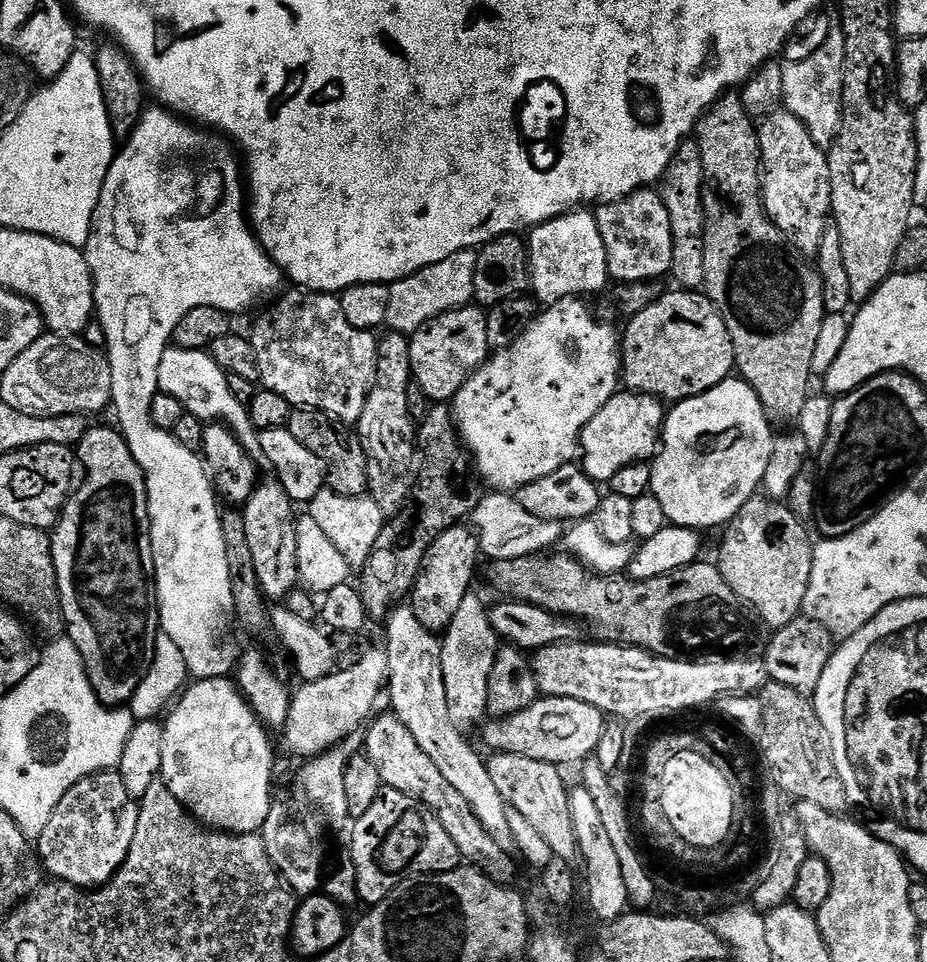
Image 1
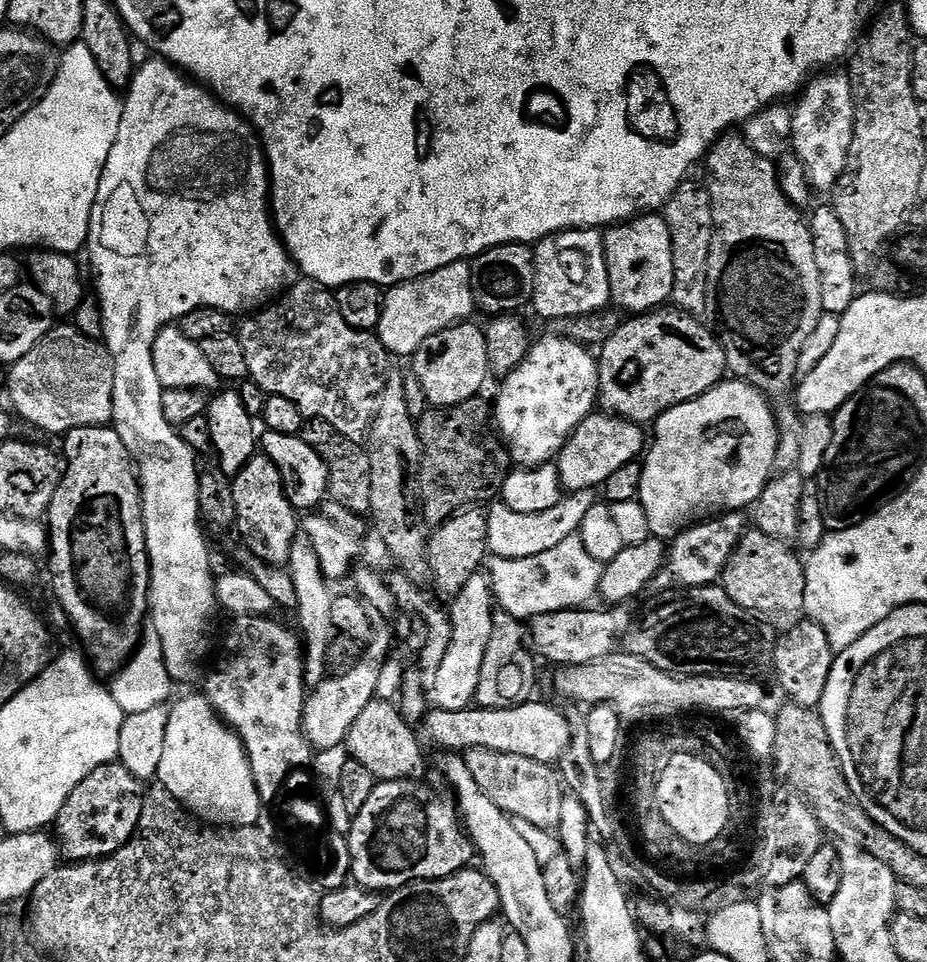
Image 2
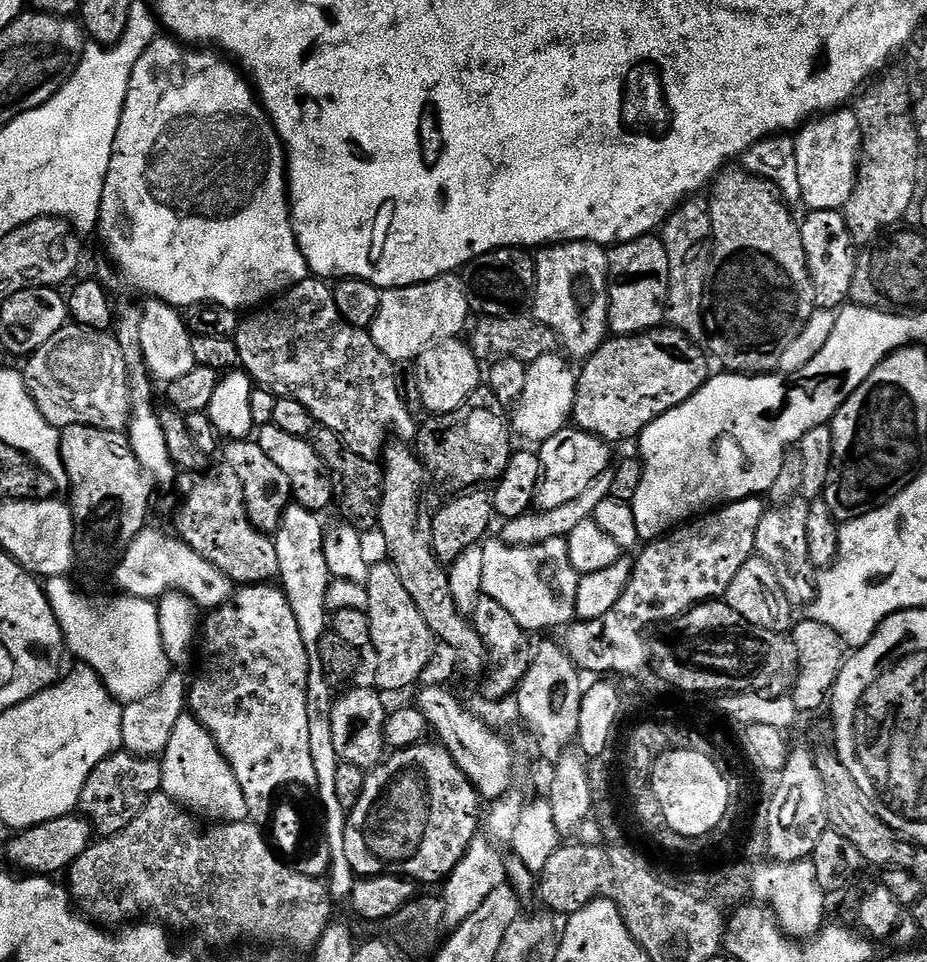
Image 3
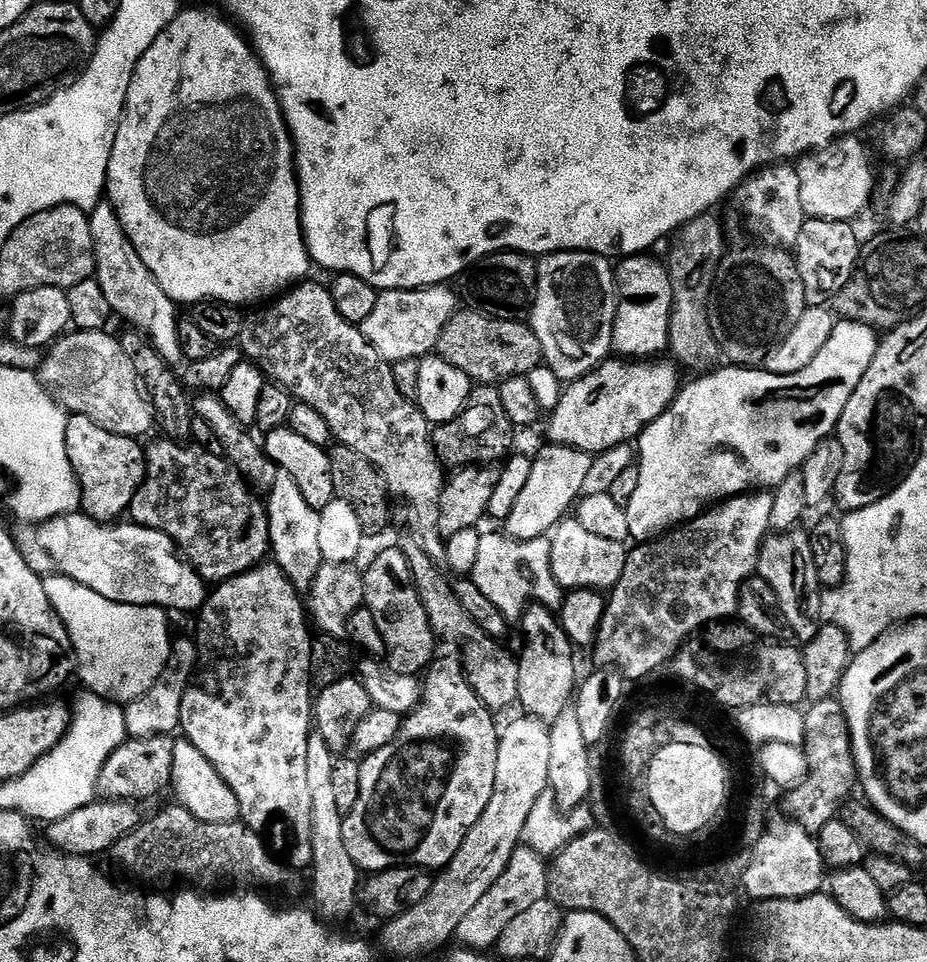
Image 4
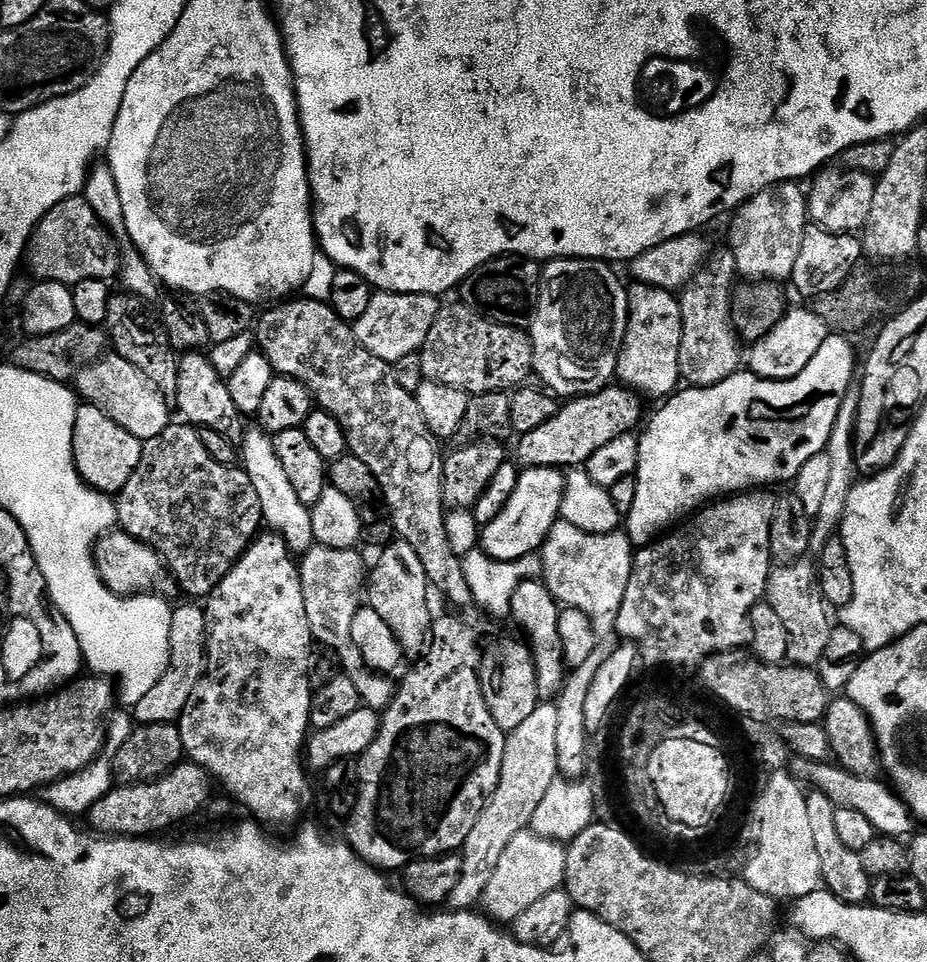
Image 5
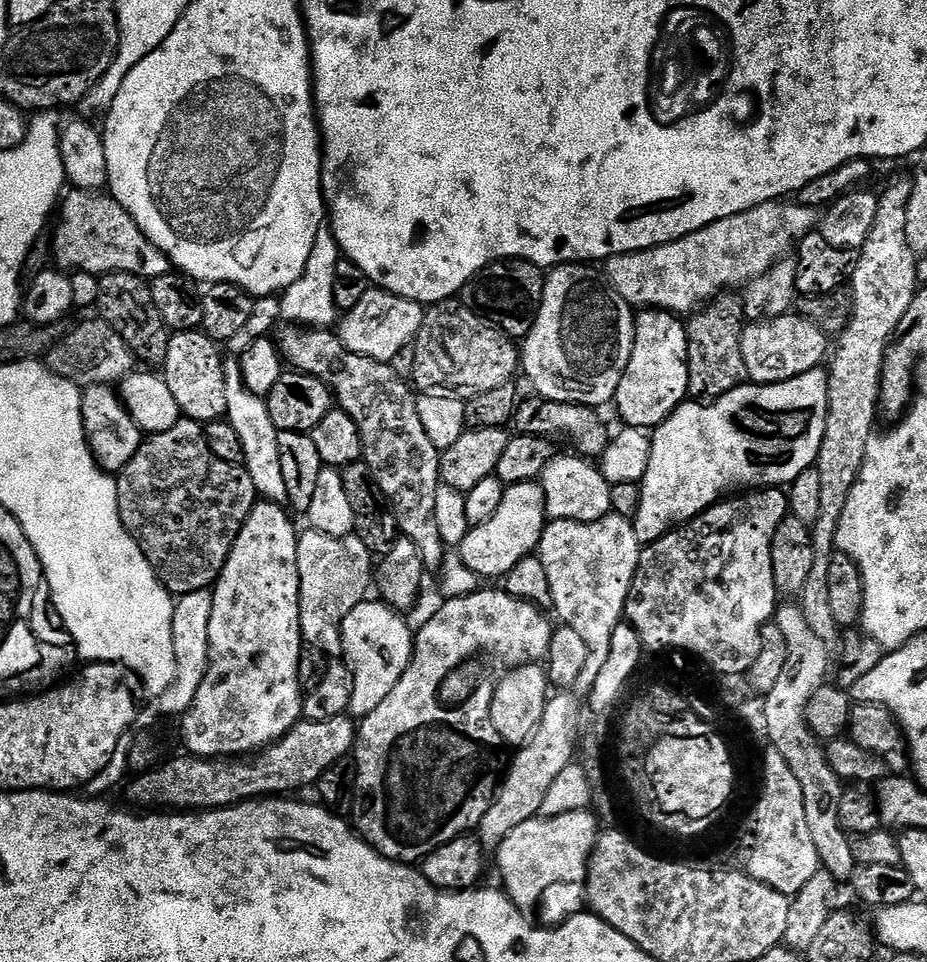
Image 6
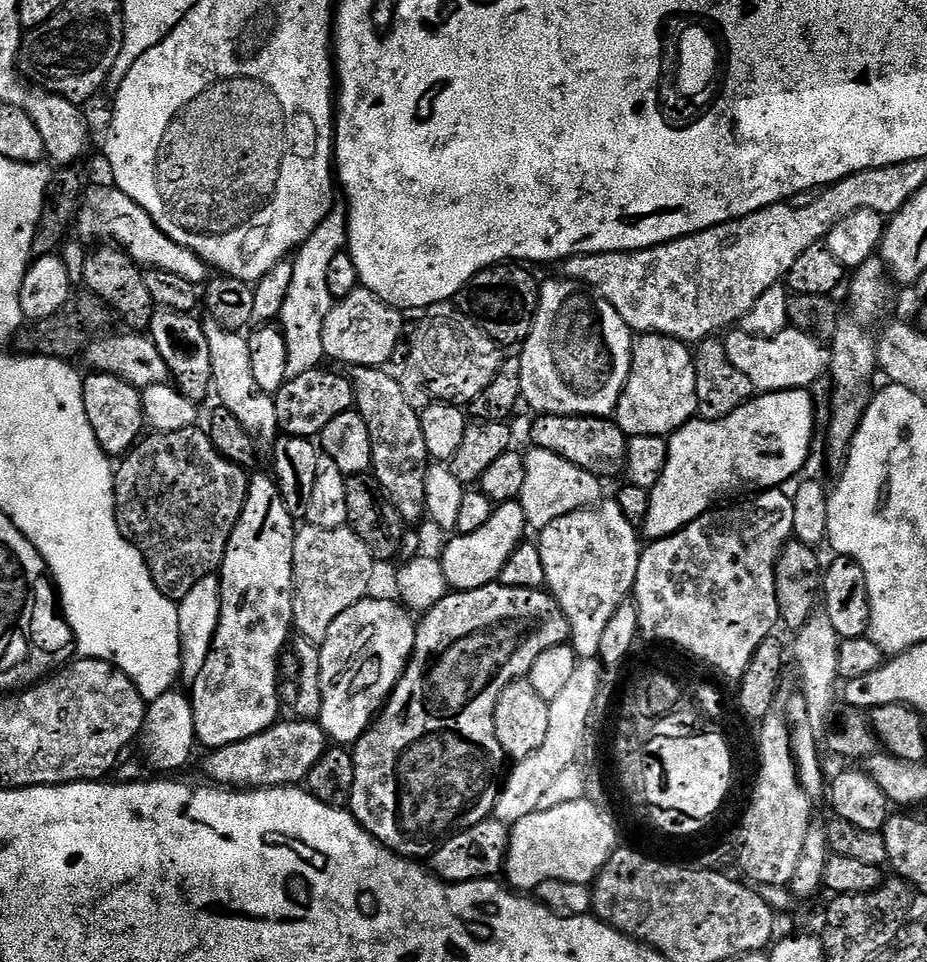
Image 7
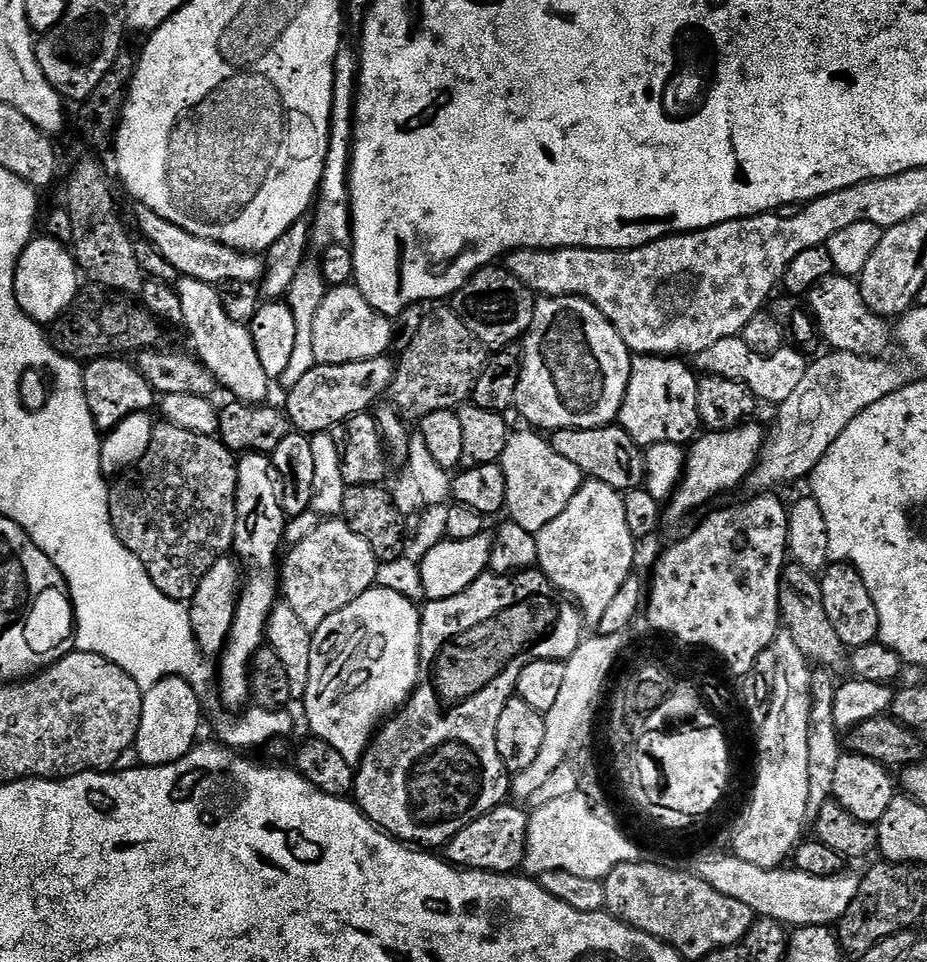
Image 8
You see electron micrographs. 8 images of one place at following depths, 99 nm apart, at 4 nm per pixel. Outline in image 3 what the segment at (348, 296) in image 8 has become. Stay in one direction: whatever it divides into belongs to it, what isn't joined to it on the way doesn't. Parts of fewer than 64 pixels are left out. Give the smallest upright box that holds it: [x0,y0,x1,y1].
[370,274,470,362]

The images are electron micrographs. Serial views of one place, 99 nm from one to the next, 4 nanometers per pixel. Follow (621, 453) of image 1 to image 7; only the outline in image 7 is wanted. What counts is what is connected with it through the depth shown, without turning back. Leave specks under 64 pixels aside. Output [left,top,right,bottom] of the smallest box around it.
[439,502,528,592]

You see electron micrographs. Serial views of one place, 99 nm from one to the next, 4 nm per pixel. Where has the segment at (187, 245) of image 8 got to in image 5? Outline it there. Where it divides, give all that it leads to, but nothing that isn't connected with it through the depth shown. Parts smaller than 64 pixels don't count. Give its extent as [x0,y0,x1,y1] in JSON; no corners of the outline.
[26,195,121,285]

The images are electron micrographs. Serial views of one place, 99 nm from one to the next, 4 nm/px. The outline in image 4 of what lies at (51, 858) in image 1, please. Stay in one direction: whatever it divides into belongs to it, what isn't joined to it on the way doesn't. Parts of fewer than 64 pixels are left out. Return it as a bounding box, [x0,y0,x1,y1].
[96,736,176,800]

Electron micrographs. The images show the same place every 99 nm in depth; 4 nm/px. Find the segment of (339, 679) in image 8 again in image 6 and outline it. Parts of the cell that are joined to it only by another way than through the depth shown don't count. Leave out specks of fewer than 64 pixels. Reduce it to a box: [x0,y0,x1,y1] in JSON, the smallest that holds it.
[340,599,413,718]

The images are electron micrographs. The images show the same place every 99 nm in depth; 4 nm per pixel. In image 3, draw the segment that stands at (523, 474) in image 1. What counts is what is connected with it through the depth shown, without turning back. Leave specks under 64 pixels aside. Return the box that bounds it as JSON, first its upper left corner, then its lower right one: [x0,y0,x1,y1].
[514,355,577,442]

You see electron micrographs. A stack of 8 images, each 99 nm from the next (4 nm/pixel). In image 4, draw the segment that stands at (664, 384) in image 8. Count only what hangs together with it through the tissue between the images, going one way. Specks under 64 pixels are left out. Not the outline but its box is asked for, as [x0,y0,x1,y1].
[612,254,672,360]

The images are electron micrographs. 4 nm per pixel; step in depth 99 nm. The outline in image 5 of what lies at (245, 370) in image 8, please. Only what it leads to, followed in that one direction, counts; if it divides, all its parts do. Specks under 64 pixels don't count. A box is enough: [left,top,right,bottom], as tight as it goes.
[242,426,316,554]

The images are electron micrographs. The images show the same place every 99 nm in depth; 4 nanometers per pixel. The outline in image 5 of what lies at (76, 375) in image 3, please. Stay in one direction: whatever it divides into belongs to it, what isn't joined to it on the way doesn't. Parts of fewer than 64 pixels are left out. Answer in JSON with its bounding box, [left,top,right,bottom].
[74,354,170,440]

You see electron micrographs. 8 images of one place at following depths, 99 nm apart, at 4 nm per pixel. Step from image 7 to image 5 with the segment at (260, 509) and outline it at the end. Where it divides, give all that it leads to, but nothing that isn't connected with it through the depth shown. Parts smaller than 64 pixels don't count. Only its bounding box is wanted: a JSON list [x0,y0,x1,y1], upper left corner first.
[178,534,314,829]

